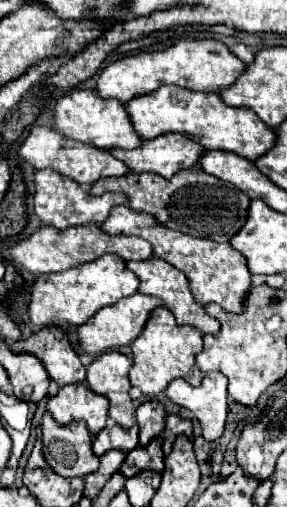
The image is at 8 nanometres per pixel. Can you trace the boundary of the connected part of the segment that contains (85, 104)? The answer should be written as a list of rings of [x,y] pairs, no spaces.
[[[75,89],[73,95],[59,97],[55,107],[55,129],[69,139],[91,143],[101,149],[137,149],[143,143],[143,139],[135,133],[133,123],[129,121],[125,105],[117,99],[101,99],[95,89]]]

